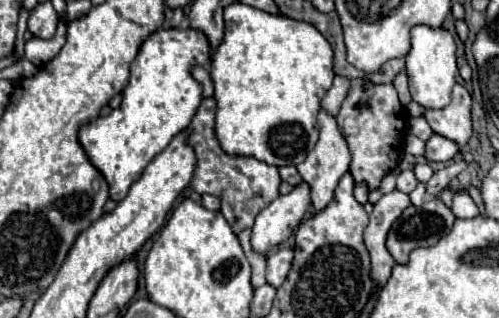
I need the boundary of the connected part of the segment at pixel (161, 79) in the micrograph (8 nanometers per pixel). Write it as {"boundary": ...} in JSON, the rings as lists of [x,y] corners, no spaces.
{"boundary":[[[161,27],[153,31],[141,43],[137,57],[131,63],[127,97],[123,97],[121,105],[107,117],[81,127],[79,141],[91,163],[107,179],[113,201],[121,201],[155,155],[159,155],[169,141],[189,125],[203,99],[201,83],[191,75],[191,69],[209,65],[211,53],[213,49],[205,33],[197,29]]]}

